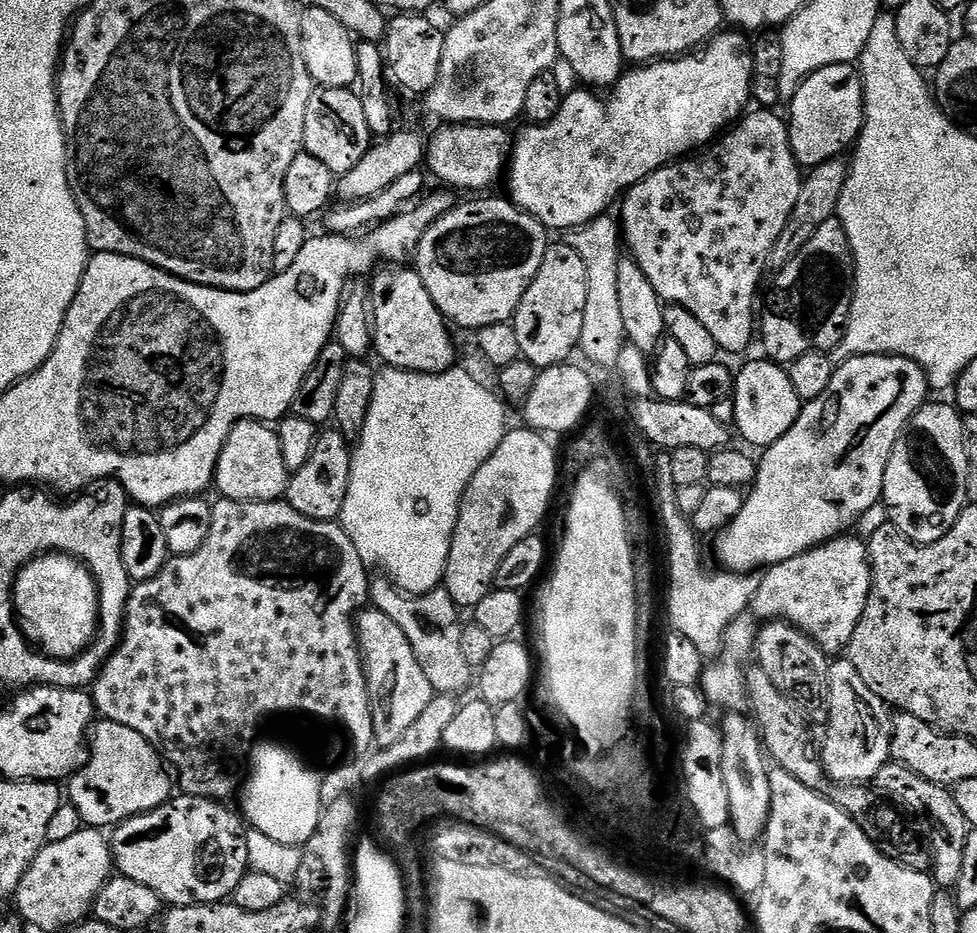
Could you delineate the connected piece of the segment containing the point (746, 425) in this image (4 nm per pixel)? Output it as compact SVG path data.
M767 358L759 359L750 361L741 372L735 373L736 386L731 399L736 415L735 431L740 431L746 443L763 450L778 442L778 438L794 426L800 416L802 402L798 394L794 394L794 386L790 386L787 371Z

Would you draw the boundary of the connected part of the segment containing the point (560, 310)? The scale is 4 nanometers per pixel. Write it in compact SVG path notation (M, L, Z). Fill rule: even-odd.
M565 242L549 243L542 266L510 321L518 334L521 357L541 370L565 363L580 346L586 296L586 267L581 255Z

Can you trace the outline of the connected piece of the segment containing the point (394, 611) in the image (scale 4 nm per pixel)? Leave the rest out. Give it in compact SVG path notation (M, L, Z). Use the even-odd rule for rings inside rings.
M387 578L373 579L368 586L371 607L386 614L398 626L418 658L418 666L426 673L433 693L456 696L474 684L474 669L462 654L462 616L461 609L443 590L427 592L421 596L410 596L400 591Z

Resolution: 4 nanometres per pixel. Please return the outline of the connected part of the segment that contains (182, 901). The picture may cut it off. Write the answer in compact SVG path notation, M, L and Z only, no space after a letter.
M176 794L160 808L123 820L111 829L110 843L115 871L150 886L168 906L227 901L249 871L245 821L223 803L197 796Z

